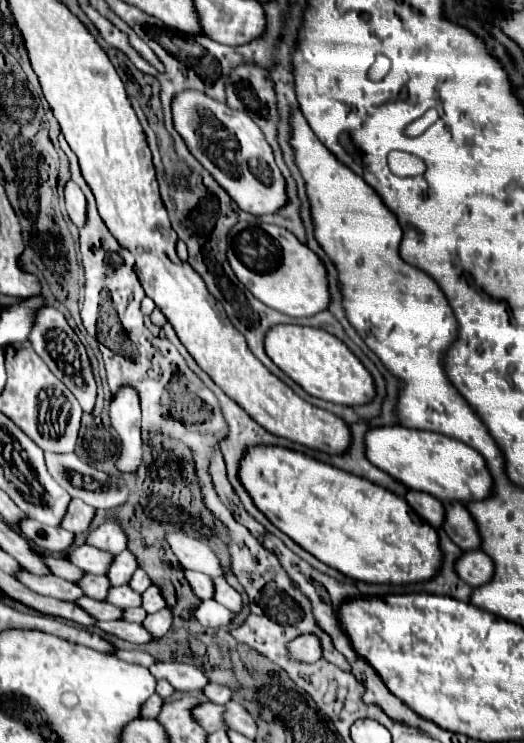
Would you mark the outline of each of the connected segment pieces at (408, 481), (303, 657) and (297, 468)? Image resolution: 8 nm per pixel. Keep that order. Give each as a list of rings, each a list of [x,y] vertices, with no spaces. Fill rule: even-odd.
[[[373,426],[365,434],[365,456],[373,466],[391,474],[391,478],[403,486],[429,492],[441,502],[455,500],[465,504],[471,500],[483,500],[491,494],[493,480],[483,456],[471,446],[439,432],[403,426]]]
[[[303,634],[297,636],[287,644],[287,656],[293,662],[317,662],[321,658],[319,650],[319,640],[313,638],[313,634]]]
[[[251,446],[239,462],[239,480],[253,504],[273,522],[273,526],[317,560],[351,580],[373,584],[415,584],[431,580],[439,572],[441,550],[435,528],[427,526],[427,522],[407,506],[405,498],[379,484],[283,446]]]

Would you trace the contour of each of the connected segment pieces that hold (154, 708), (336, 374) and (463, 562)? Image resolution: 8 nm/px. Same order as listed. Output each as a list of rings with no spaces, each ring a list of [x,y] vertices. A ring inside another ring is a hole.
[[[153,694],[151,698],[147,698],[141,704],[141,718],[155,718],[159,714],[159,710],[161,710],[161,704],[163,704],[163,700],[157,694]]]
[[[275,324],[265,334],[265,354],[315,398],[343,406],[359,406],[375,396],[373,378],[359,358],[339,338],[325,330],[299,324]]]
[[[469,550],[469,552],[463,552],[455,560],[455,572],[463,582],[477,588],[477,586],[483,586],[487,580],[493,578],[495,566],[485,552]]]

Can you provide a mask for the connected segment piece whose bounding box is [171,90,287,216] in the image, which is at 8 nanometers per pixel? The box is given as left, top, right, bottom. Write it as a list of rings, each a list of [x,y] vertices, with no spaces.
[[[183,90],[175,94],[171,112],[173,128],[187,142],[191,154],[205,170],[209,170],[241,210],[253,216],[263,216],[275,212],[287,202],[285,182],[273,160],[273,150],[265,142],[259,126],[245,112],[233,110],[199,90]]]

